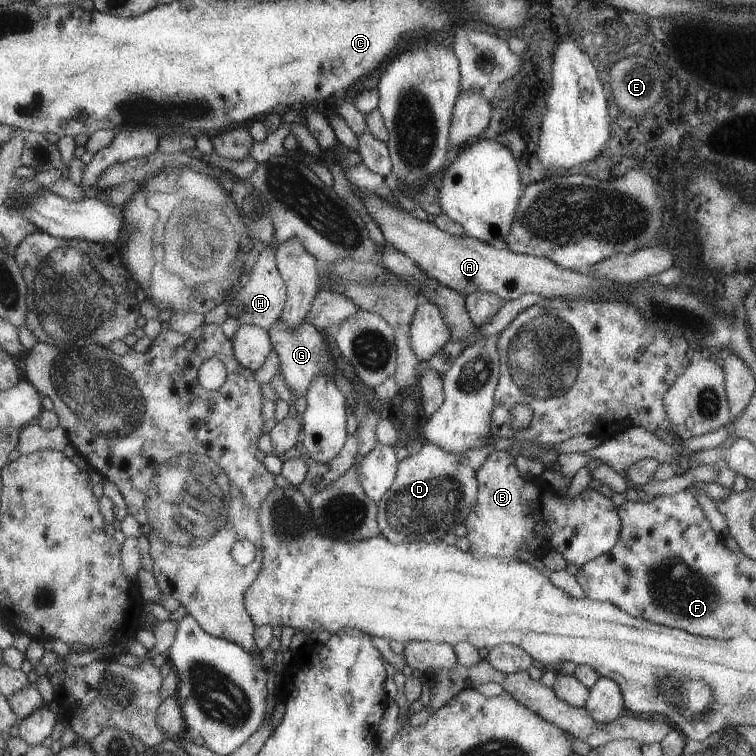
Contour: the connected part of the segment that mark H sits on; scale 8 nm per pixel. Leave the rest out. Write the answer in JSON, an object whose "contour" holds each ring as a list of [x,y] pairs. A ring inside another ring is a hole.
{"contour":[[[273,244],[260,252],[249,274],[248,282],[234,295],[234,300],[228,308],[230,317],[236,318],[241,325],[254,325],[268,330],[281,318],[287,301],[287,286],[277,267]]]}

